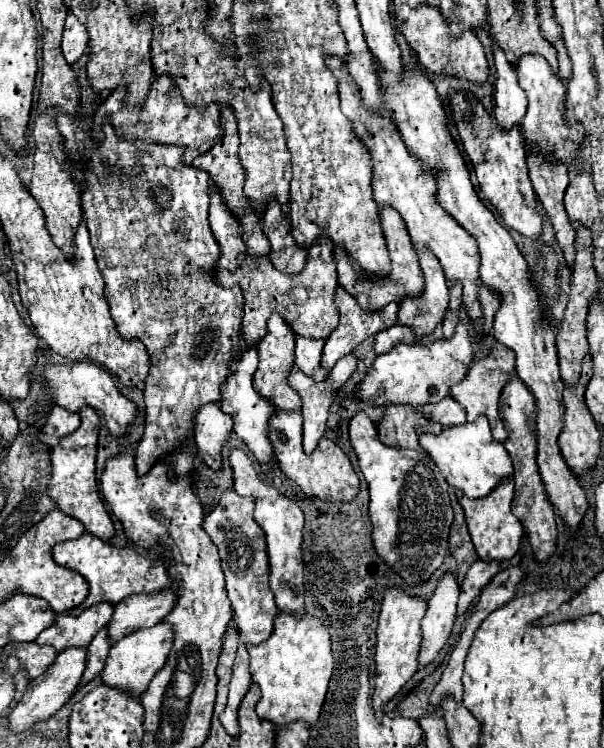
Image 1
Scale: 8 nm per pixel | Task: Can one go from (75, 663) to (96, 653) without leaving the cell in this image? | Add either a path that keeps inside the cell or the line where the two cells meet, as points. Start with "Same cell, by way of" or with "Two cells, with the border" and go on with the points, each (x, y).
Two cells, with the border (78, 690), (77, 686), (81, 681), (82, 673), (85, 671), (86, 666), (86, 649)

